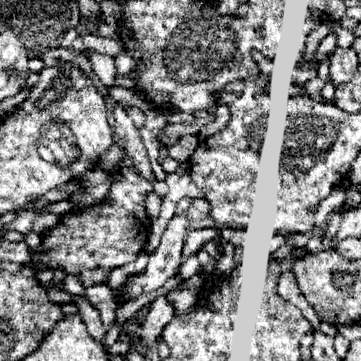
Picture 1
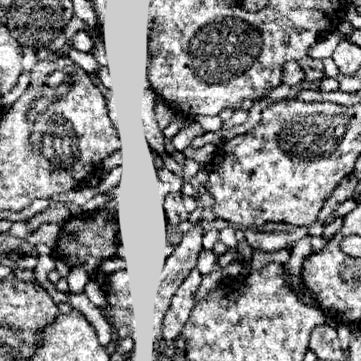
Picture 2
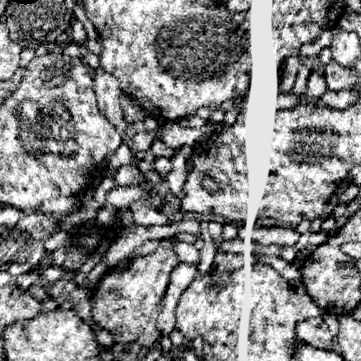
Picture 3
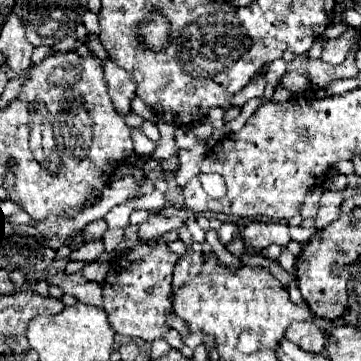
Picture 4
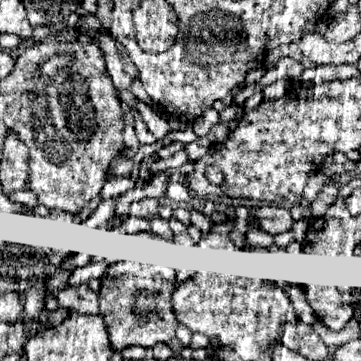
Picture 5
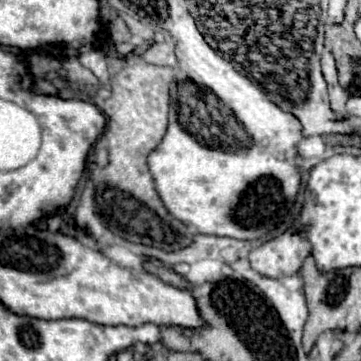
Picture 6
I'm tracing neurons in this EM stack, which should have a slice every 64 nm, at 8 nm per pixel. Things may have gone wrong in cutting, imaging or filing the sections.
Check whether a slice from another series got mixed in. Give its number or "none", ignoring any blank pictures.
6

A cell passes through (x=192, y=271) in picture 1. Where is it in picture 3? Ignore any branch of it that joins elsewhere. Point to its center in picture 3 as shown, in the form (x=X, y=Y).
(x=189, y=255)

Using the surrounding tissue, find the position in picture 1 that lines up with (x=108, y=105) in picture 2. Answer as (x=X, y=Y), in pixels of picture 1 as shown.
(x=107, y=102)

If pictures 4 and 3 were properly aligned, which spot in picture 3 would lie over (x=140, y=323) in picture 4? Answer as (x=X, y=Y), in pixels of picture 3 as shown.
(x=138, y=327)

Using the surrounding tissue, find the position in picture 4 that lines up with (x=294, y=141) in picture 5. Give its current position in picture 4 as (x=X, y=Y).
(x=291, y=151)

